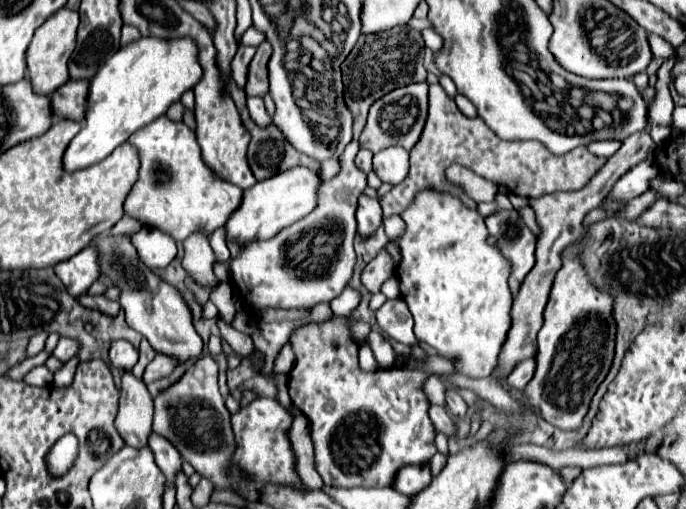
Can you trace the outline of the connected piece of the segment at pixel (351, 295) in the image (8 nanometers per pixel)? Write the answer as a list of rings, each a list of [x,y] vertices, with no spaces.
[[[346,287],[336,299],[330,301],[330,307],[338,315],[350,315],[358,307],[358,303],[360,303],[360,293],[356,289]]]

